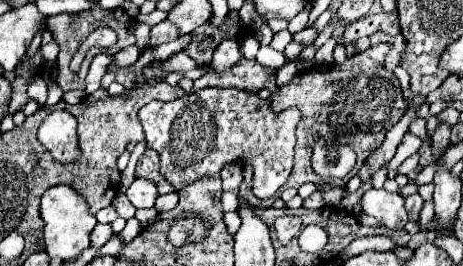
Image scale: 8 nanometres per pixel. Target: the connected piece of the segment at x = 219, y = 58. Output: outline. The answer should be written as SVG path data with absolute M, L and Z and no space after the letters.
M224 38L212 56L212 68L214 72L224 72L228 68L232 68L238 60L240 60L240 50L238 50L238 42L236 38Z

